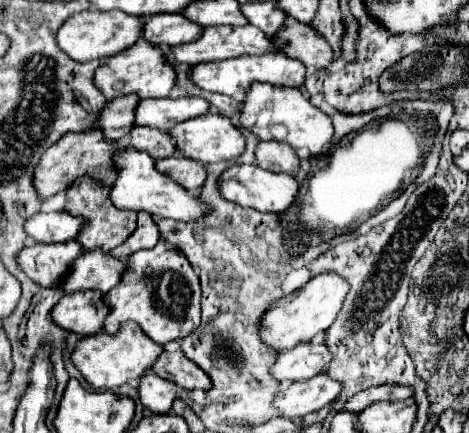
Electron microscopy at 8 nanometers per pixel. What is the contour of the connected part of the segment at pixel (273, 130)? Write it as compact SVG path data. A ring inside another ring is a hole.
M254 82L246 94L246 100L240 108L240 124L242 128L256 134L260 140L276 140L298 148L308 148L312 156L320 156L328 150L334 128L330 118L312 106L298 88L288 86L272 86L264 82Z

